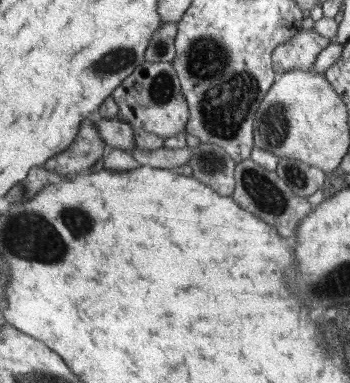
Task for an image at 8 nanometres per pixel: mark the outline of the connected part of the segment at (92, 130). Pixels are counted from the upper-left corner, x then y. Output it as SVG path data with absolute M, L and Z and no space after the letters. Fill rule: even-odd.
M93 117L85 120L73 144L62 153L45 161L44 168L60 175L70 176L89 171L100 158L105 146L99 130L94 126Z

